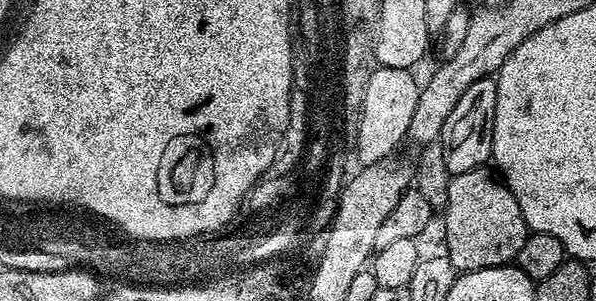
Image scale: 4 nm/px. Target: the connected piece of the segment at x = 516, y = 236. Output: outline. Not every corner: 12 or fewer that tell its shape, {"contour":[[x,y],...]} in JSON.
{"contour":[[485,168],[448,187],[455,270],[509,265],[528,236],[520,203]]}

